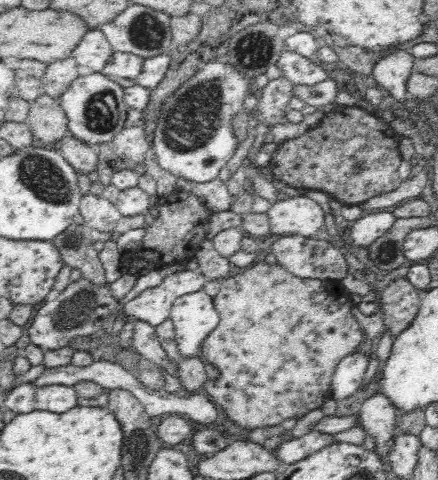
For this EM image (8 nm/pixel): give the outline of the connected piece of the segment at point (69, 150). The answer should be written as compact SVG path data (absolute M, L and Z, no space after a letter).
M68 134L54 145L59 153L80 174L88 175L97 170L99 164L99 152L96 147L84 143Z

